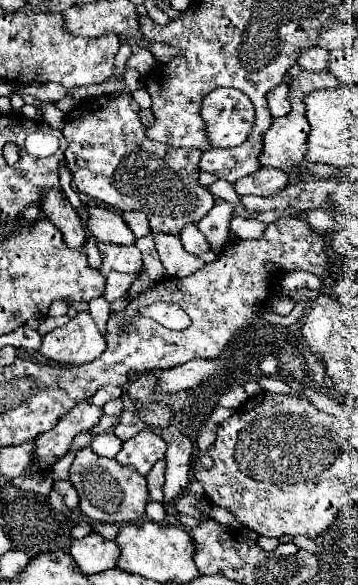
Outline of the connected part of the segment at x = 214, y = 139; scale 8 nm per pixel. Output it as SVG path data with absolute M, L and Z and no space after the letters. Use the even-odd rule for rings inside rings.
M220 87L204 97L201 116L206 123L206 139L210 147L238 147L242 145L254 127L254 107L246 95L236 89Z

